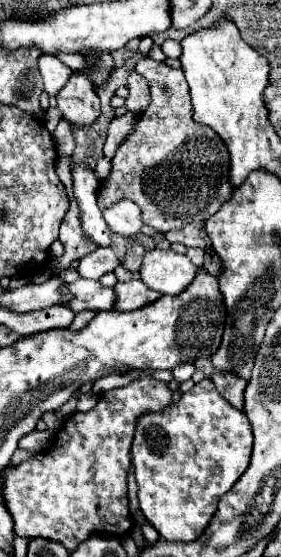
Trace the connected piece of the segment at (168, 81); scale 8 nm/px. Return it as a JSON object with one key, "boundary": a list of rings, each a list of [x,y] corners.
{"boundary":[[[151,57],[137,63],[151,89],[151,105],[139,117],[135,131],[125,139],[113,157],[113,171],[97,193],[101,209],[121,199],[139,205],[145,225],[167,233],[189,223],[203,223],[215,215],[233,193],[229,185],[229,153],[221,137],[193,121],[193,105],[189,103],[189,87],[181,69],[171,69]]]}

